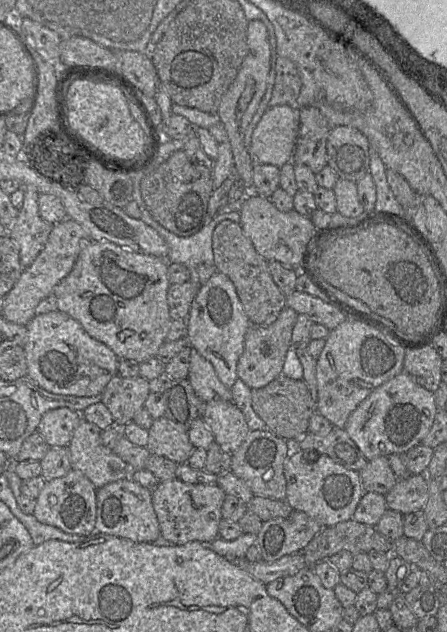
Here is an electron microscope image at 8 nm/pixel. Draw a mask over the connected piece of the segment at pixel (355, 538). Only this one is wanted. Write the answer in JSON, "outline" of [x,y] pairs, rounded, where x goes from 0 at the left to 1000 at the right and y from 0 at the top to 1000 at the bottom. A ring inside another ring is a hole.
{"outline":[[[785,821],[747,832],[725,834],[671,875],[691,896],[702,896],[756,873],[776,872],[792,878],[787,900],[828,907],[834,902],[834,896],[826,884],[823,873],[846,872],[879,878],[877,856],[879,854],[870,854],[852,847],[839,834]]]}

